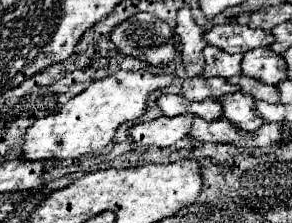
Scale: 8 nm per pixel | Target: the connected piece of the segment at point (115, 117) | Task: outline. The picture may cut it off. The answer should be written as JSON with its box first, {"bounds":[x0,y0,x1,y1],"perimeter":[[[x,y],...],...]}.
{"bounds":[24,70,174,160],"perimeter":[[[118,70],[106,78],[92,82],[82,94],[74,96],[64,104],[62,112],[40,118],[28,132],[24,142],[26,160],[64,160],[64,158],[80,158],[92,152],[104,150],[120,124],[140,118],[146,112],[146,102],[150,92],[158,88],[170,86],[174,80],[174,72],[170,74],[150,74],[146,70]]]}

